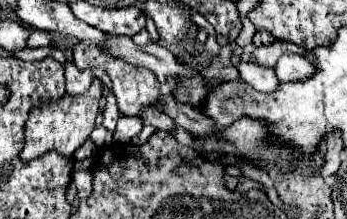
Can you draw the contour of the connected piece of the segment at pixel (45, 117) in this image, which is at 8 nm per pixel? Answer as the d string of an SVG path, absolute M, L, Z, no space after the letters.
M98 81L92 83L92 87L82 93L82 95L68 95L64 93L62 99L58 99L56 103L48 103L48 105L38 105L34 107L34 111L30 111L30 119L26 121L26 145L20 153L20 161L26 165L36 157L42 157L44 153L56 151L62 157L72 157L76 153L76 149L90 137L94 123L96 123L96 115L98 115L98 101L102 97L102 87Z

